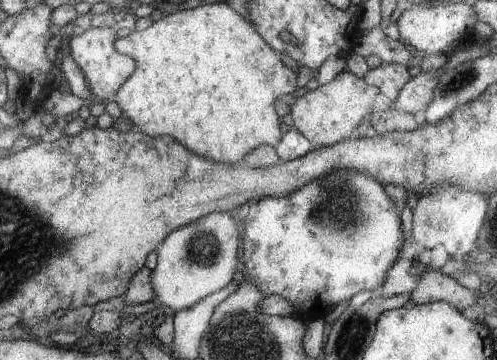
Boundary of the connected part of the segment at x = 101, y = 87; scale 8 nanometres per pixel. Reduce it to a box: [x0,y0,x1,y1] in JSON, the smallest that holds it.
[70,27,136,101]

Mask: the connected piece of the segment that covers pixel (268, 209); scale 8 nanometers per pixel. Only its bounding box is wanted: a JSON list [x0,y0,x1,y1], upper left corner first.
[239,169,403,320]

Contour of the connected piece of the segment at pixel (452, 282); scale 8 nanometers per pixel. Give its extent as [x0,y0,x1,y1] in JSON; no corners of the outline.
[408,269,481,310]

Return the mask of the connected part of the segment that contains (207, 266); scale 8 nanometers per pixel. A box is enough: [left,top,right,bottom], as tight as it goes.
[150,212,237,311]

